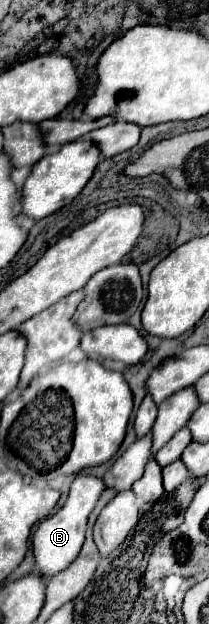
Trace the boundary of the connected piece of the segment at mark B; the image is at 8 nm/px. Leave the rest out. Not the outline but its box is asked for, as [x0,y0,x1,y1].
[33,476,105,578]

